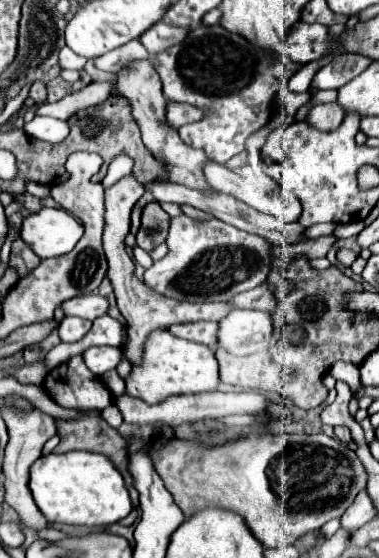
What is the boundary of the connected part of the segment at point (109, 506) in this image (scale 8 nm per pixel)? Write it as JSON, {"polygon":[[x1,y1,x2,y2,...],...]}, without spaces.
{"polygon":[[67,452,41,456,31,468,29,488,33,492,37,508,49,522,107,526,123,520,133,510,123,474,105,454]]}

